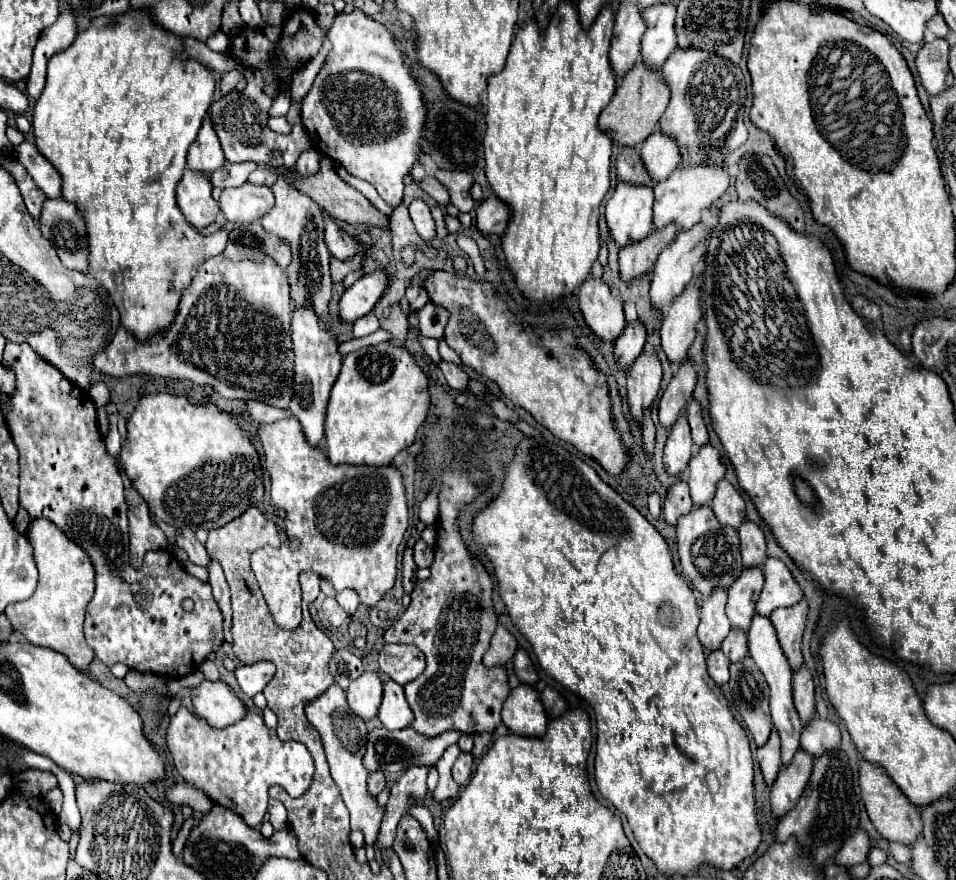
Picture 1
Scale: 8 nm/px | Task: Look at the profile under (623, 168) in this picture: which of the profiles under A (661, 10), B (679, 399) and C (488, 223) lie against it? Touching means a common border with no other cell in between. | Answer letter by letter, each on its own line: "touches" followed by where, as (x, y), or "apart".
A: apart
B: apart
C: apart

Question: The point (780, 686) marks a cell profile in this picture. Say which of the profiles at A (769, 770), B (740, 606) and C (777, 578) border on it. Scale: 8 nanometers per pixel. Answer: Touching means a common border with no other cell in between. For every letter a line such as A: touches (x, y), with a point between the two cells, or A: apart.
A: touches (780, 743)
B: touches (750, 621)
C: touches (762, 614)

